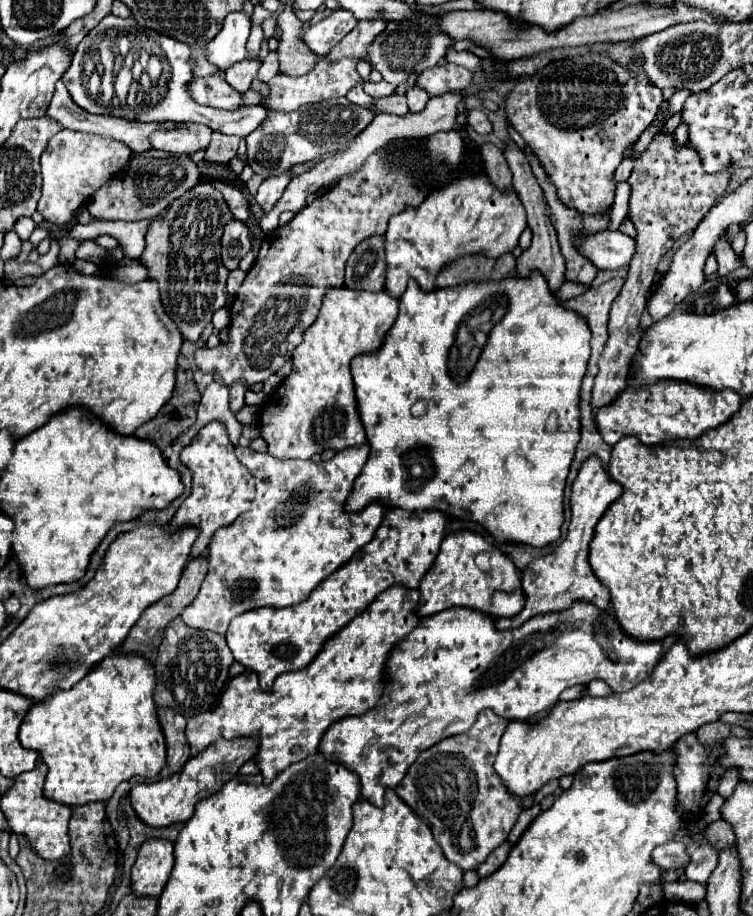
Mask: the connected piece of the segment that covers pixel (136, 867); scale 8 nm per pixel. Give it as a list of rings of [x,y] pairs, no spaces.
[[[147,840],[141,848],[139,848],[139,856],[137,862],[133,864],[131,870],[131,892],[135,896],[159,896],[161,890],[165,888],[165,882],[169,880],[169,874],[173,870],[173,844],[169,840]]]

